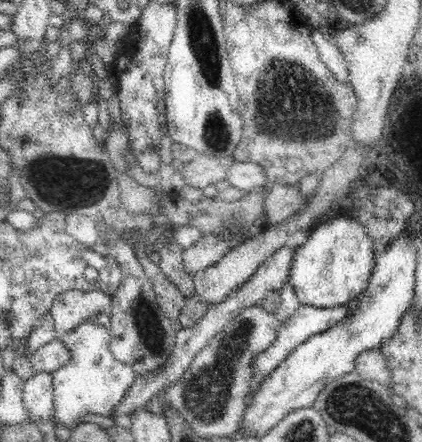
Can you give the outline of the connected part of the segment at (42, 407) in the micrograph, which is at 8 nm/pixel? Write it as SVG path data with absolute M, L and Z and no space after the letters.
M49 372L36 373L24 382L23 404L29 410L30 421L45 419L54 423L53 400L52 375Z

